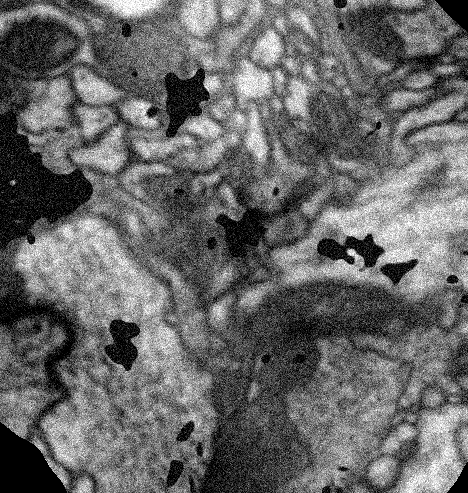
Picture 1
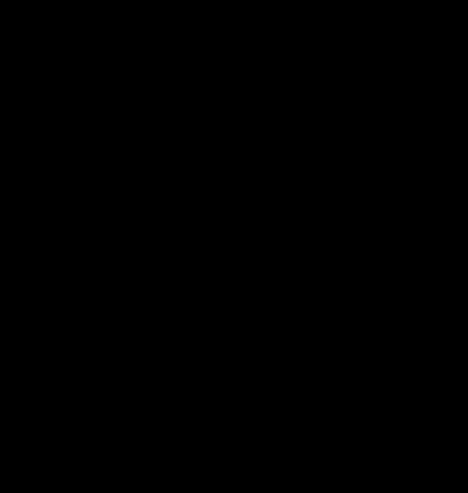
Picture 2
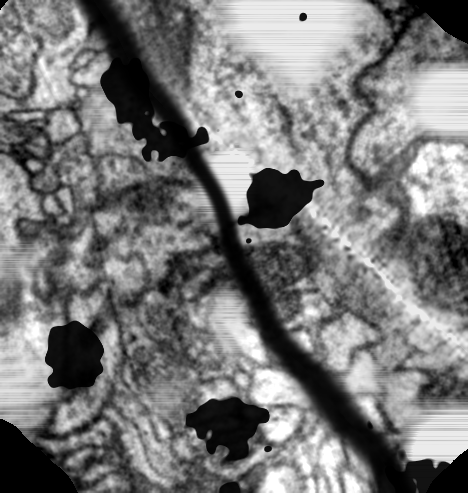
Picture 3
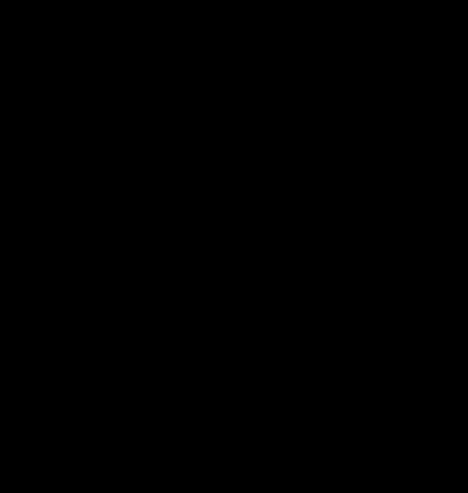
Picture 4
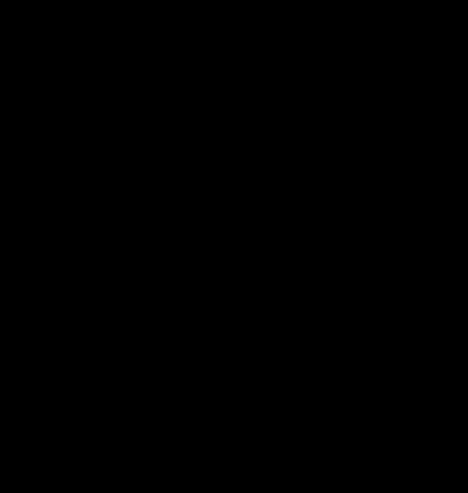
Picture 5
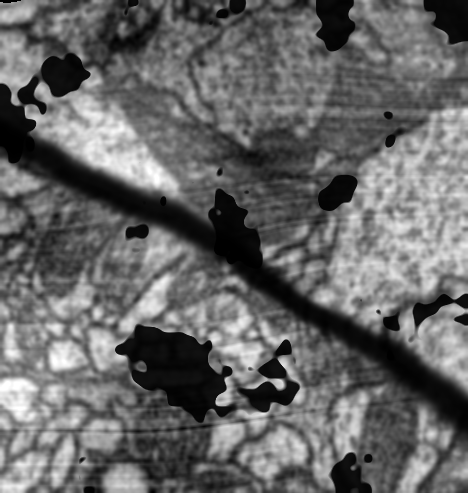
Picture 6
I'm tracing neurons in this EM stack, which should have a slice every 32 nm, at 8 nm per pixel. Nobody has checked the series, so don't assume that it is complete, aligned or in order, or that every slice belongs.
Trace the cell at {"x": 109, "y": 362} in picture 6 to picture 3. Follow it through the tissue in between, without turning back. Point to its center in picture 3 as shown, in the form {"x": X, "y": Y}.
{"x": 276, "y": 385}

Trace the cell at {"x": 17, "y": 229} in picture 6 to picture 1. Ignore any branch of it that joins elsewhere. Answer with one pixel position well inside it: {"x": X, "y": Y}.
{"x": 404, "y": 98}

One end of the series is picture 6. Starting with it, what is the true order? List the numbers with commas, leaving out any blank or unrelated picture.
6, 1, 3

